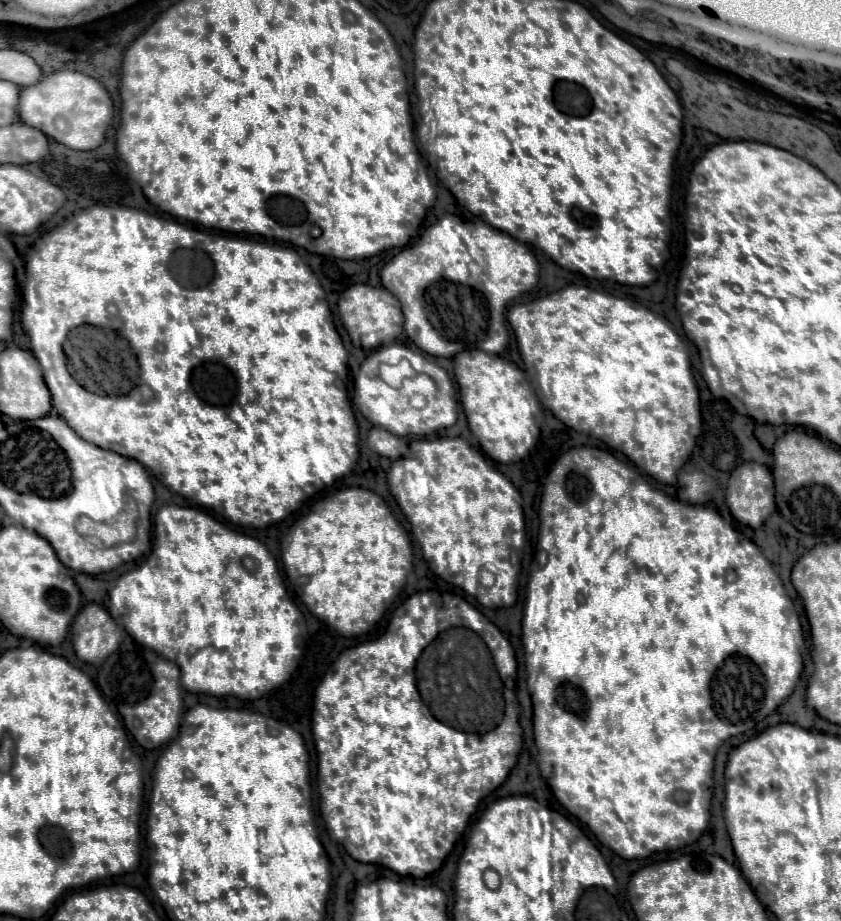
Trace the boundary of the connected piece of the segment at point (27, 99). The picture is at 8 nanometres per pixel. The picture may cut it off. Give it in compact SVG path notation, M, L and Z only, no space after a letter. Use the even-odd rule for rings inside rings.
M58 70L44 76L38 84L22 88L18 102L20 120L72 150L94 150L104 142L112 122L112 98L108 90L92 76L74 70ZM110 102L110 112L108 112Z

